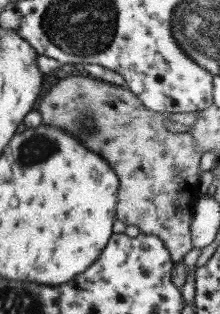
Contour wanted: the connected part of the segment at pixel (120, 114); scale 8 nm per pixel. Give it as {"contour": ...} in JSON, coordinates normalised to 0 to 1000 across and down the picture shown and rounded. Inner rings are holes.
{"contour":[[[309,242],[264,255],[214,293],[168,338],[186,395],[259,401],[268,414],[323,427],[323,439],[359,446],[368,465],[459,490],[468,510],[505,529],[536,570],[532,637],[518,682],[559,713],[623,720],[632,745],[686,745],[736,777],[786,838],[823,825],[868,790],[859,717],[873,691],[877,643],[914,618],[895,596],[905,513],[918,487],[886,481],[886,455],[868,414],[845,420],[768,420],[750,408],[759,382],[809,389],[859,408],[905,376],[905,360],[705,360],[650,341],[650,331],[573,277],[532,277],[477,258],[414,245]]]}

